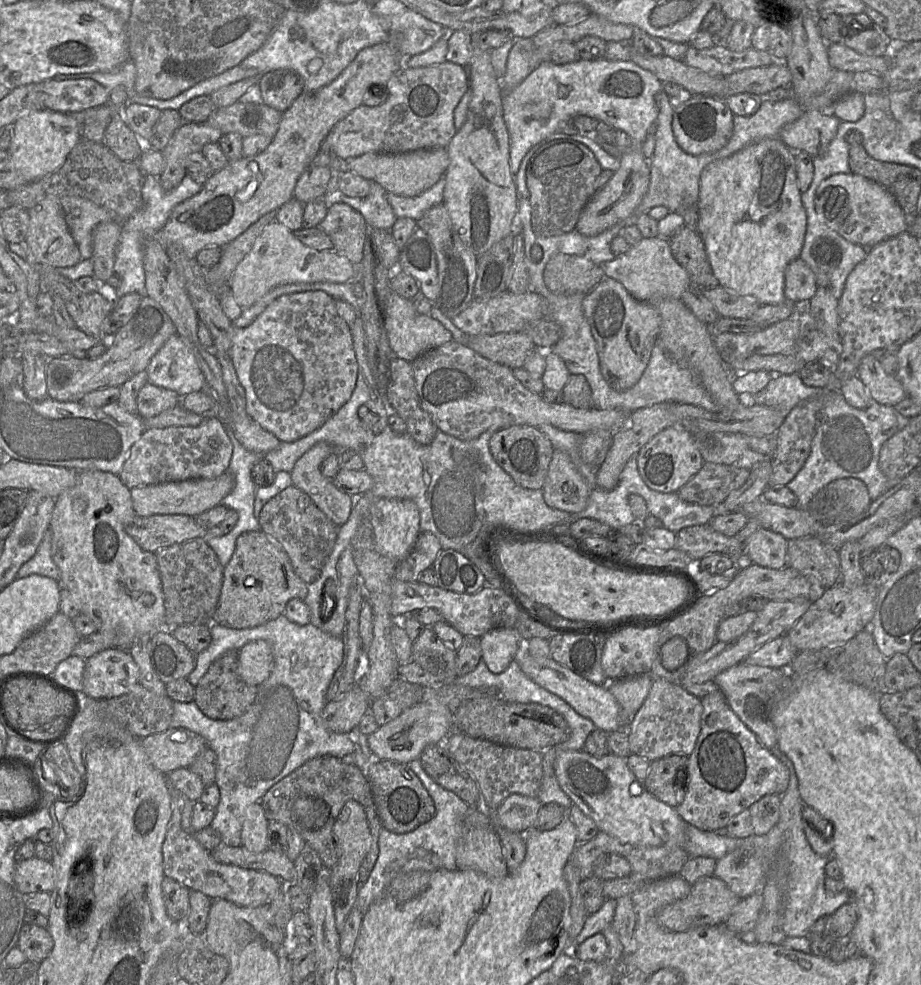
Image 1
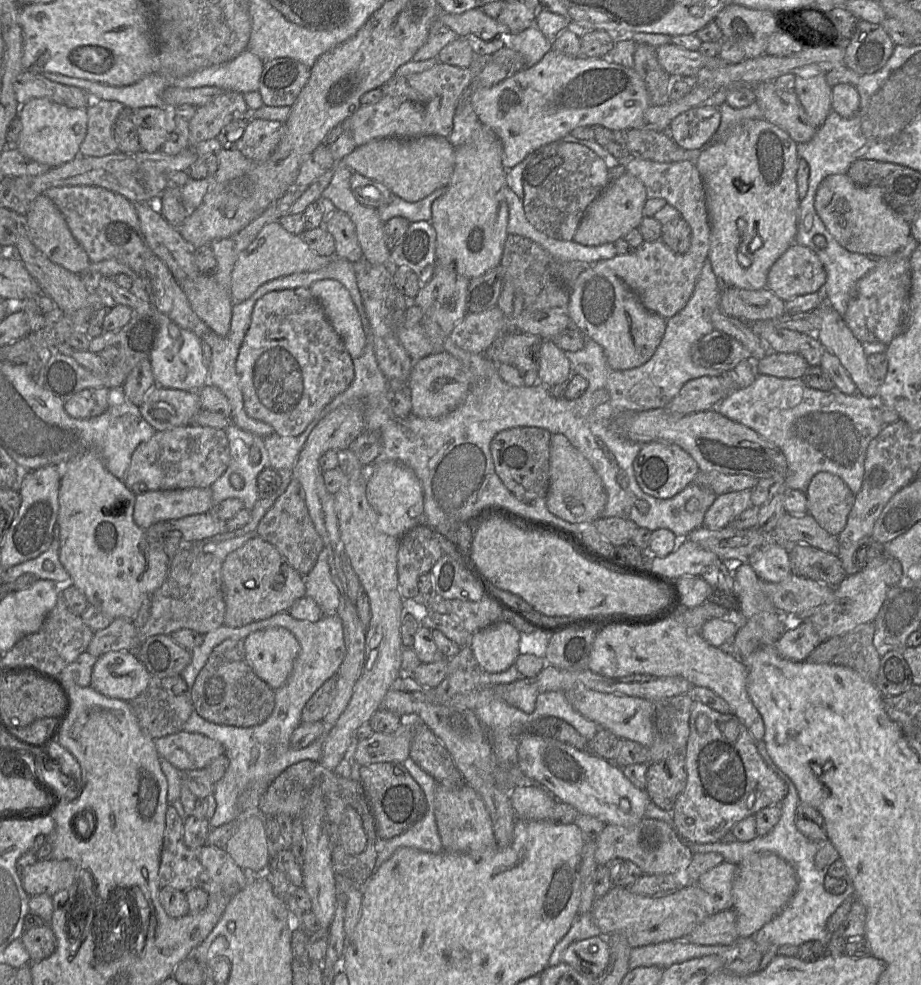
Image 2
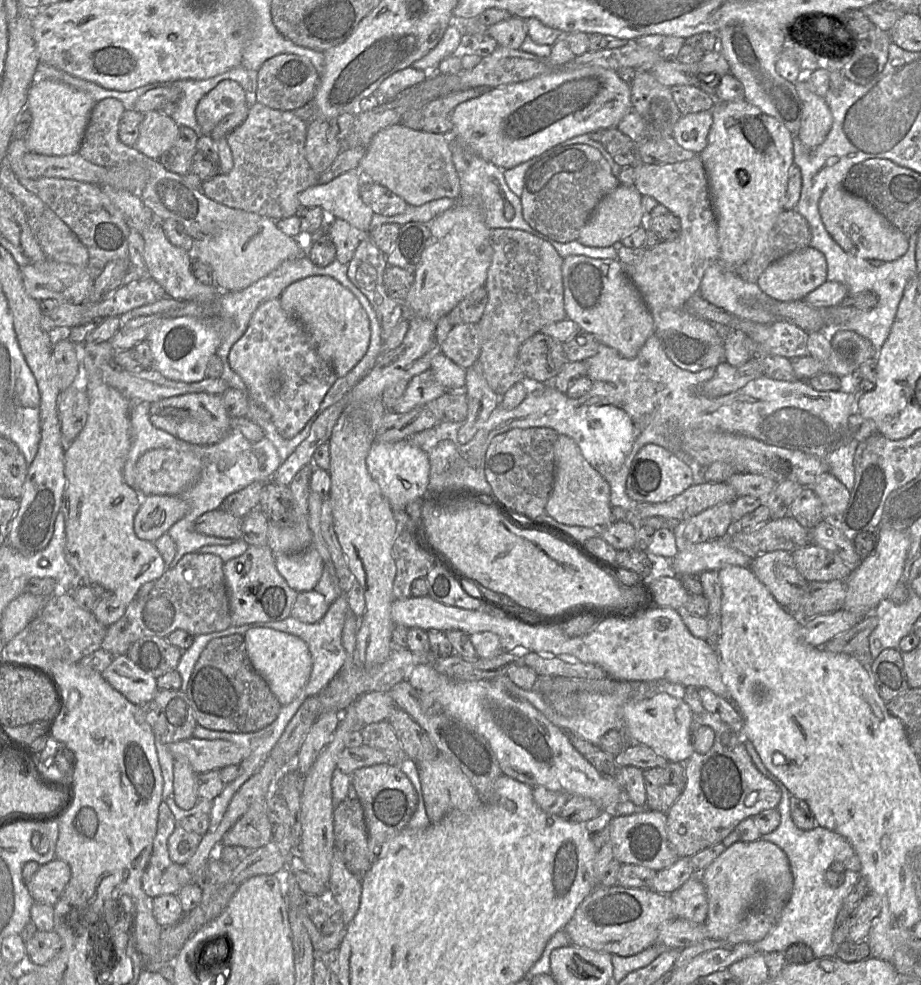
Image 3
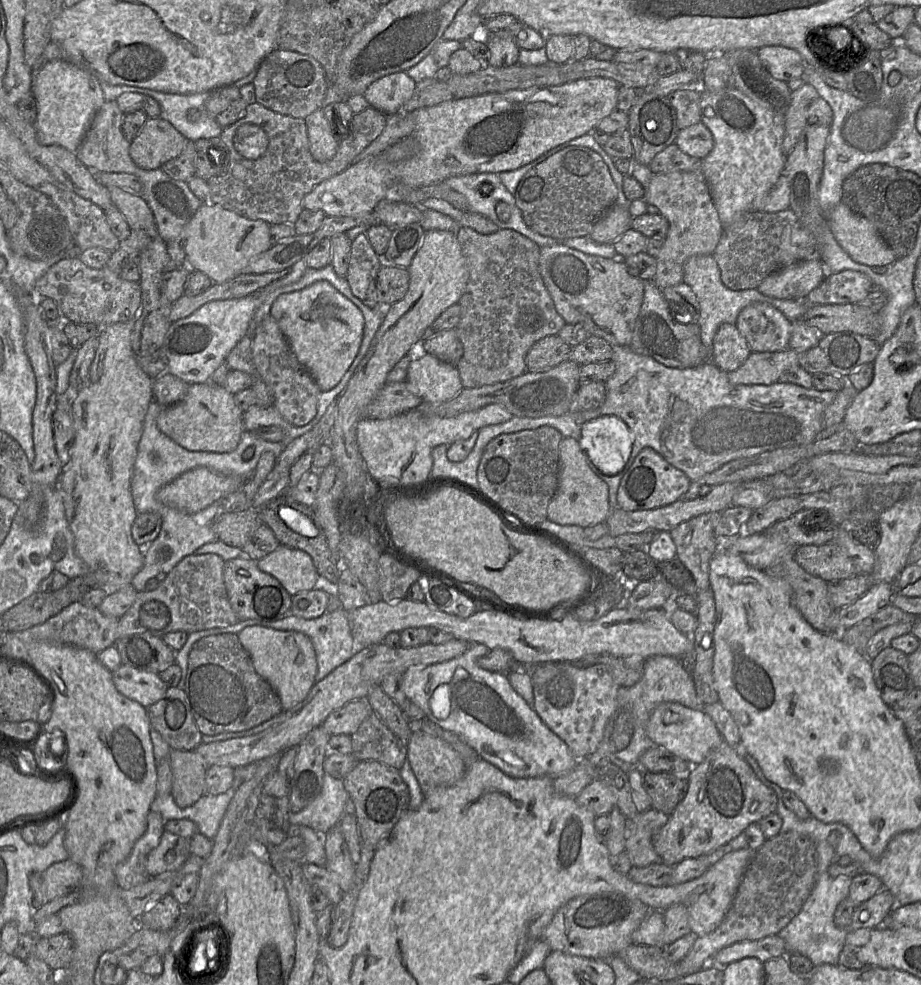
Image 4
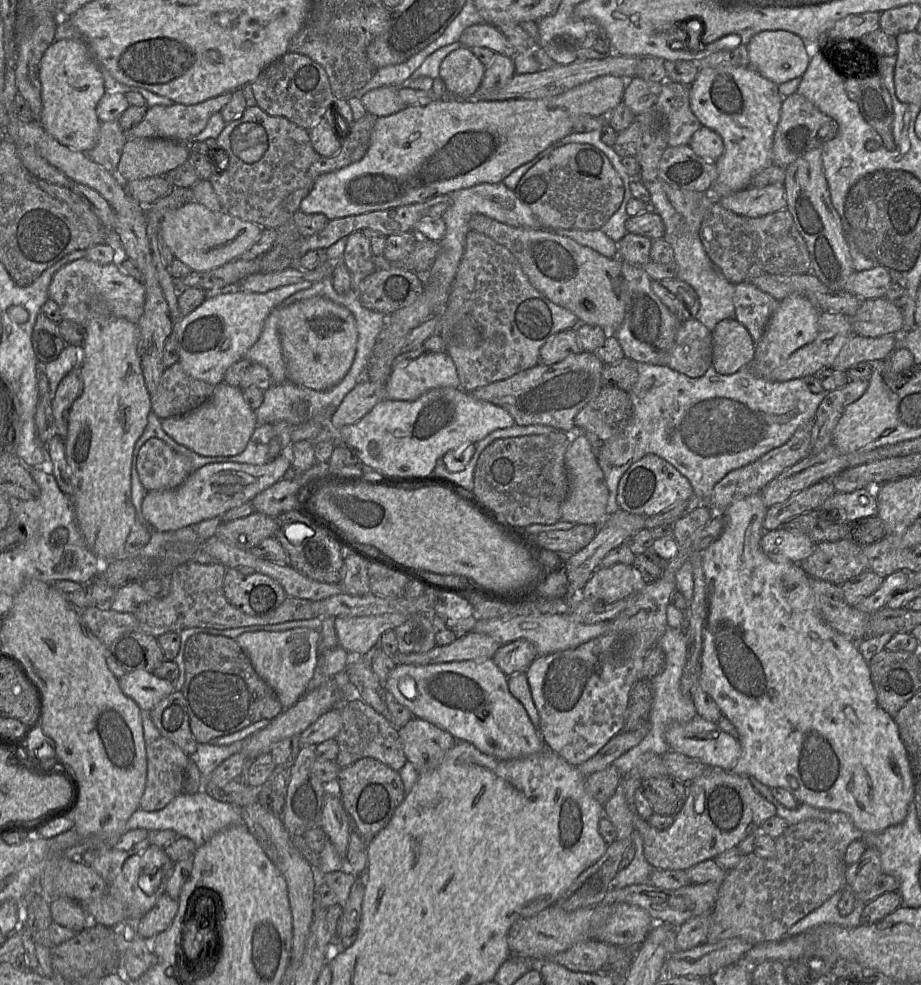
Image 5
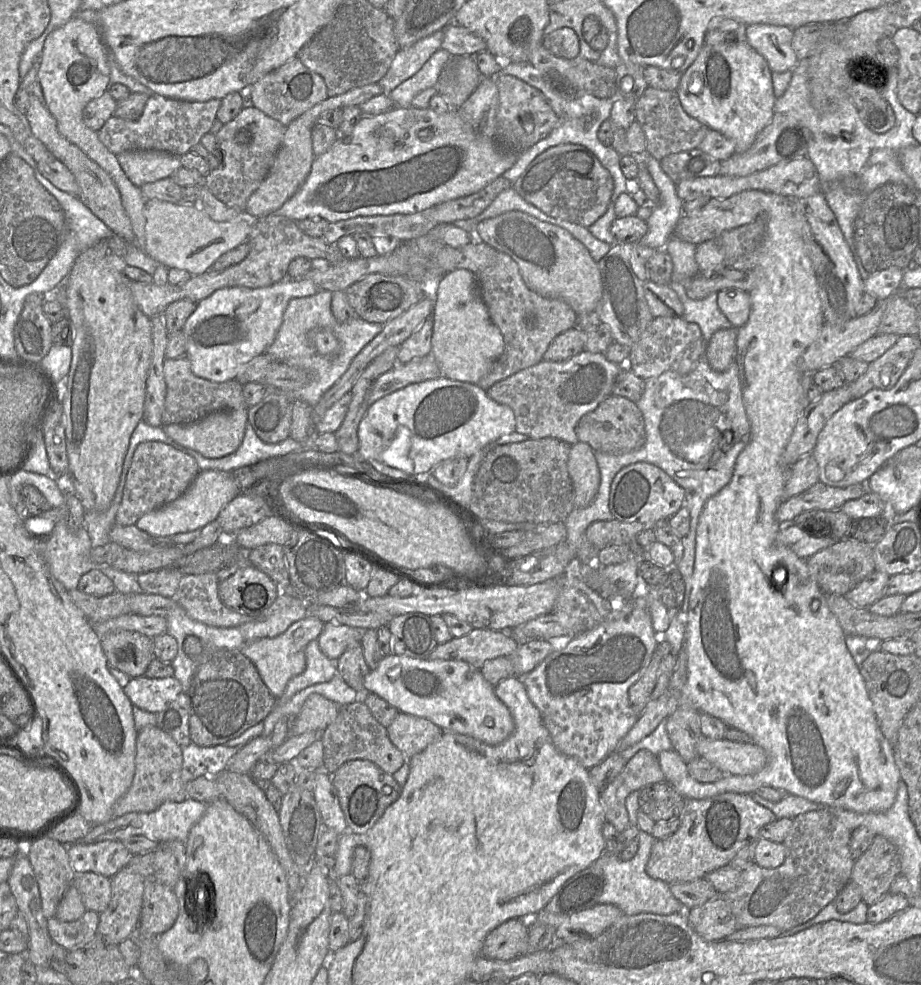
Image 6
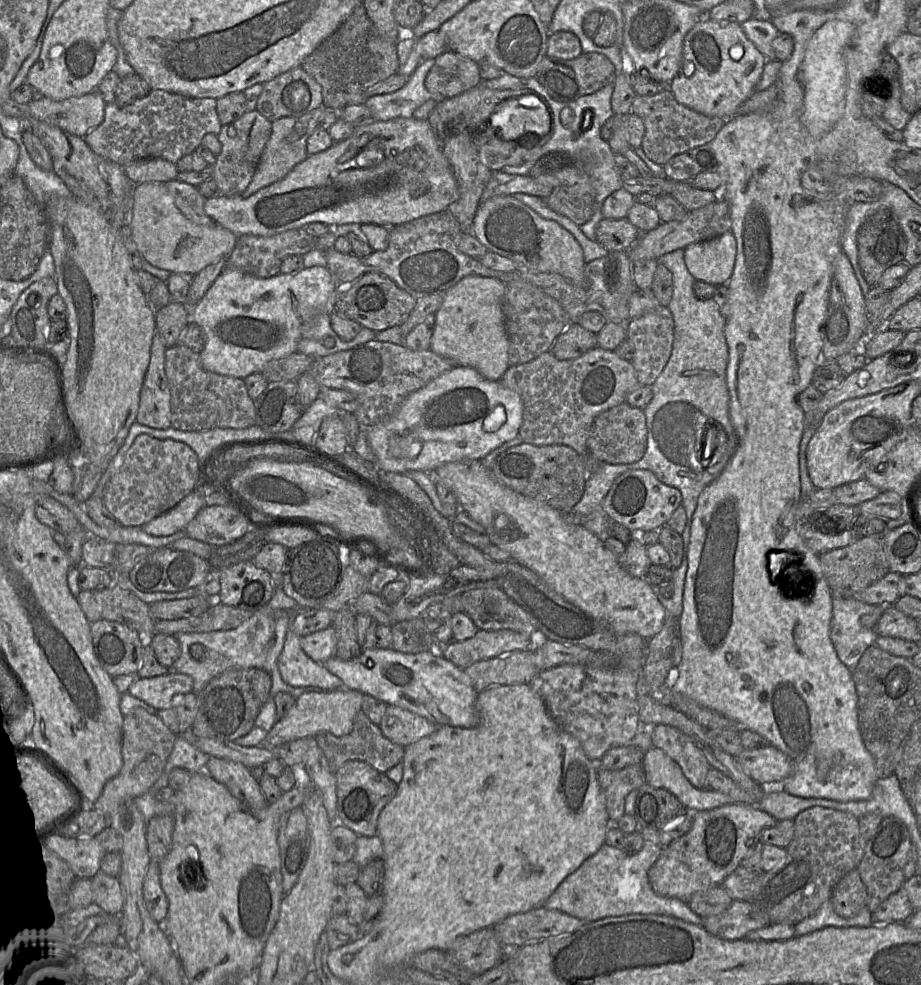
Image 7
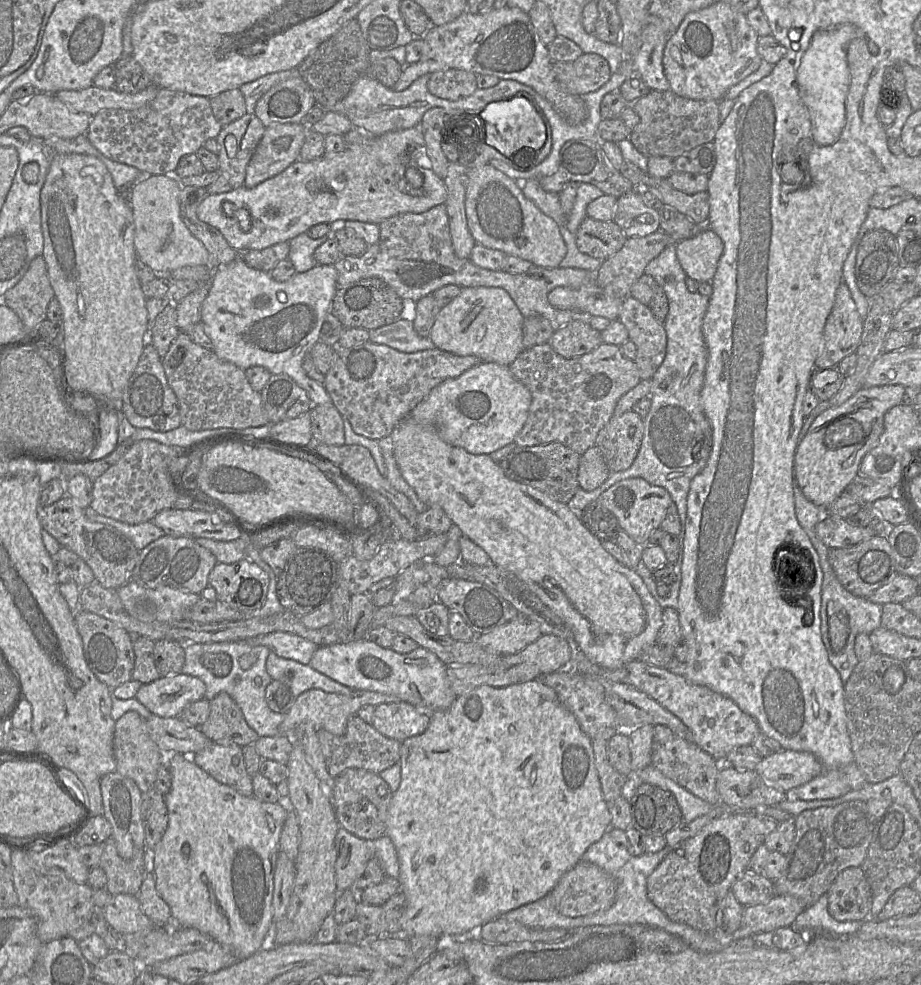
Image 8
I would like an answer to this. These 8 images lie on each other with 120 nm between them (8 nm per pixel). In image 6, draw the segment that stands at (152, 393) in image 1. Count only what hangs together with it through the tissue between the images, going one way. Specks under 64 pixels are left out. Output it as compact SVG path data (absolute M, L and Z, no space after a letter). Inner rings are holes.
M248 408L222 410L188 424L162 425L167 436L180 445L199 452L207 458L221 458L235 452L242 443L248 423Z

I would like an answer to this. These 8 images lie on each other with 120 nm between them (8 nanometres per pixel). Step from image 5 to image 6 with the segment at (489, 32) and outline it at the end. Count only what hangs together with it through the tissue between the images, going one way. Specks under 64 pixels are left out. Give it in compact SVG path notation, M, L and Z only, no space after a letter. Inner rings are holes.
M449 24L445 27L441 49L451 55L474 56L486 49L484 40L463 26Z

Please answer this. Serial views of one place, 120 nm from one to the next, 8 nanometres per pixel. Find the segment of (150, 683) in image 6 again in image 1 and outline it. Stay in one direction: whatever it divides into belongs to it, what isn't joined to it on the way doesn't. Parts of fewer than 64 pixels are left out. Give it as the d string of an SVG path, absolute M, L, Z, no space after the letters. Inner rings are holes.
M105 649L85 661L82 698L109 699L130 692L138 683L139 668L130 653Z

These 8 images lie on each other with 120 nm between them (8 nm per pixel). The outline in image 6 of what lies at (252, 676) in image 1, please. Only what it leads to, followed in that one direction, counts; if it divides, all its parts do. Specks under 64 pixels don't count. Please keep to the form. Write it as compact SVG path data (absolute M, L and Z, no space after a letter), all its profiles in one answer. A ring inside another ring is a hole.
M309 616L293 623L283 634L274 638L262 638L242 649L242 653L257 668L260 677L275 698L285 691L288 682L304 672L306 668L305 650L309 642L319 637L324 623L314 616Z

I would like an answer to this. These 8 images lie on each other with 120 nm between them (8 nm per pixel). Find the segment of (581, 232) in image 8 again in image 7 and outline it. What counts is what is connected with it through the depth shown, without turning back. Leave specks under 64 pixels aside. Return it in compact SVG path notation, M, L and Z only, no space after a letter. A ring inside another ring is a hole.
M604 218L596 227L596 241L608 252L628 251L640 234L640 231L626 218Z

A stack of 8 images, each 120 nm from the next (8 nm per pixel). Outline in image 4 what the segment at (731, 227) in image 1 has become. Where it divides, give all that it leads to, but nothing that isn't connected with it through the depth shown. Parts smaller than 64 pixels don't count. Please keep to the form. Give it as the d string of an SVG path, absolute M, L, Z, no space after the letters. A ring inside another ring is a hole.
M737 88L723 89L717 92L703 91L701 93L700 112L701 122L710 130L714 138L714 147L712 151L704 159L702 159L701 171L703 172L703 175L707 182L712 200L719 215L720 222L723 226L726 226L738 220L743 213L753 212L752 211L753 200L757 196L762 196L765 193L767 193L774 186L779 177L782 175L786 160L786 154L782 150L782 143L785 134L784 116L774 112L773 110L766 106L761 105L757 101L743 94Z

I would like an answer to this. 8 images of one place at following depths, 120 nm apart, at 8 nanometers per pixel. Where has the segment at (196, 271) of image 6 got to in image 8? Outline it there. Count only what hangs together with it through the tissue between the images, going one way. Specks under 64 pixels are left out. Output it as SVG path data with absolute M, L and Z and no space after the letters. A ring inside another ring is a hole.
M170 174L151 175L136 184L131 191L130 206L134 219L134 248L137 258L154 271L172 272L184 266L206 265L211 269L210 254L204 245L192 235L180 215L180 181Z

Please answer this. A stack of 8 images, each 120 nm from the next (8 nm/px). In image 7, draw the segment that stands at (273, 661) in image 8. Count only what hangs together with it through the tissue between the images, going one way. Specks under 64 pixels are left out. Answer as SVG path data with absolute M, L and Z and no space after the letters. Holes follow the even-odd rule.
M291 614L283 649L278 657L278 669L282 680L293 687L314 686L324 691L343 689L340 678L328 671L322 663L313 661L303 651L300 639L293 631L296 615Z

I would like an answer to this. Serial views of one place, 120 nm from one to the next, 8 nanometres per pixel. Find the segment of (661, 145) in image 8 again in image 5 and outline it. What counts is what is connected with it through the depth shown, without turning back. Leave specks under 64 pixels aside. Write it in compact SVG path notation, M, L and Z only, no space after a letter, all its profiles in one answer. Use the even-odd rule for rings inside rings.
M665 81L653 108L663 113L667 118L669 126L668 147L688 145L693 134L702 127L690 108L689 86Z

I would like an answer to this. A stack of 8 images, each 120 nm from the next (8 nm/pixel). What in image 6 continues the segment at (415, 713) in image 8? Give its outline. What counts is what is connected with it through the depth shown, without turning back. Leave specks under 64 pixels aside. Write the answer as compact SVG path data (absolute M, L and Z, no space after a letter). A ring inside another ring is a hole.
M399 712L387 727L388 737L406 759L424 751L437 741L444 731L430 720Z

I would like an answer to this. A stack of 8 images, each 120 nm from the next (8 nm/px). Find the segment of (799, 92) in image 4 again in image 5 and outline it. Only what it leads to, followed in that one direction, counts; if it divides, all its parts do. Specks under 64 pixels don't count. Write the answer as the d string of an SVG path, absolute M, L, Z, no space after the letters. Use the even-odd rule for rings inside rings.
M794 93L783 97L780 120L773 138L772 164L785 168L808 151L822 146L826 140L834 138L837 130L837 122L822 113L803 96Z

